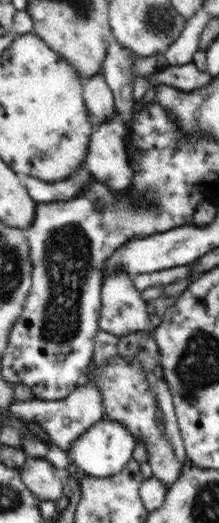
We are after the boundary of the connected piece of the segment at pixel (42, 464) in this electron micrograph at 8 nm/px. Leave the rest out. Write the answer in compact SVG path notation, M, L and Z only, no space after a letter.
M26 457L19 471L24 485L40 500L56 502L62 498L68 474L45 458Z

